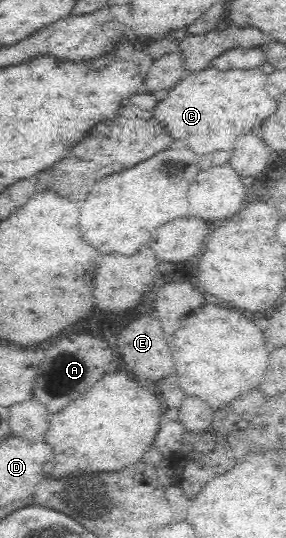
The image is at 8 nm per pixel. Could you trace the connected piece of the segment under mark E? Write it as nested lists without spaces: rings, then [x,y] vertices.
[[[150,315],[134,319],[120,331],[118,341],[124,361],[138,377],[162,379],[172,371],[172,353],[158,319]]]

